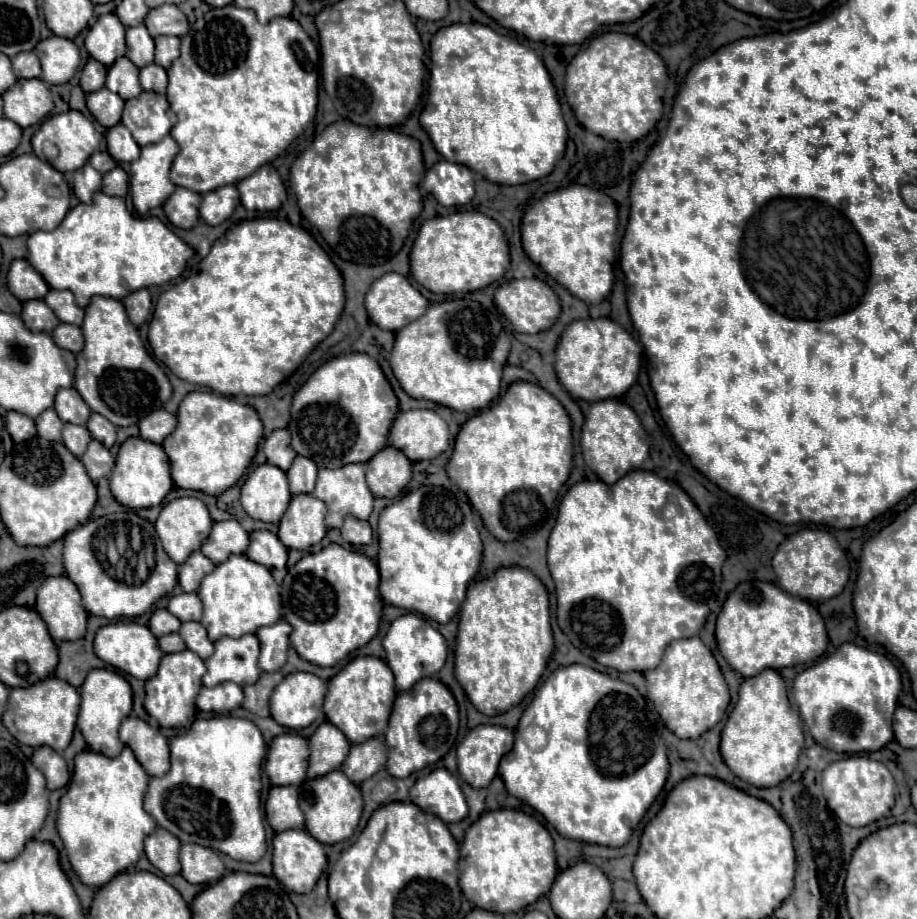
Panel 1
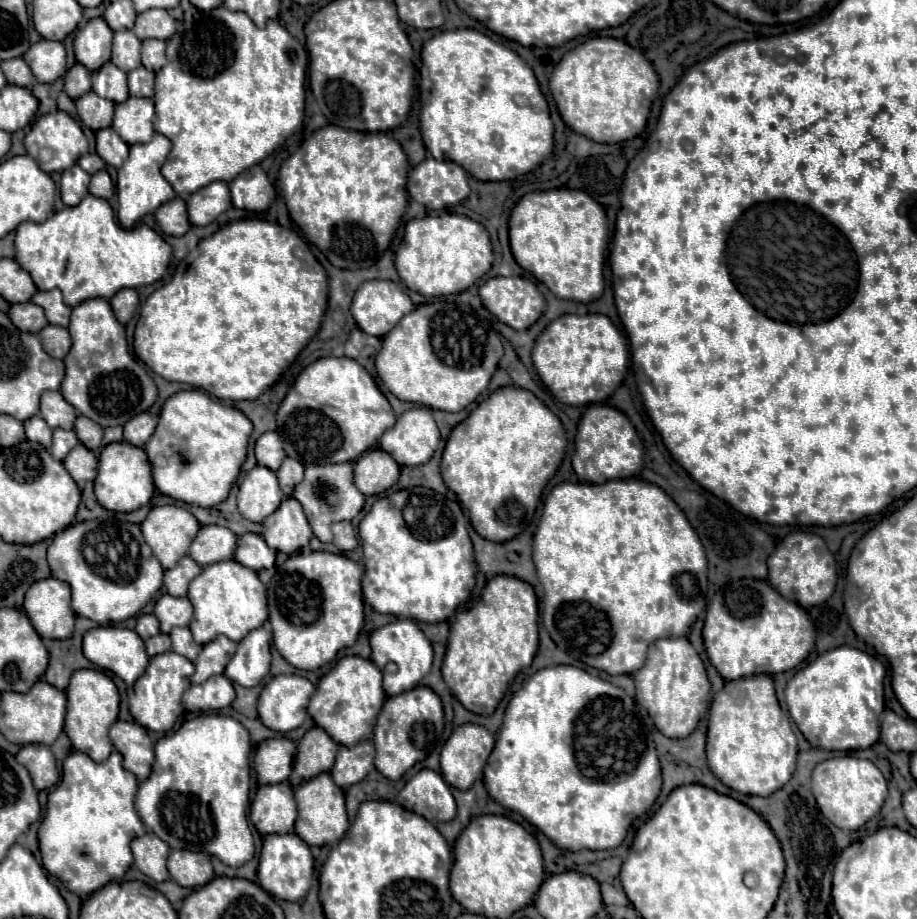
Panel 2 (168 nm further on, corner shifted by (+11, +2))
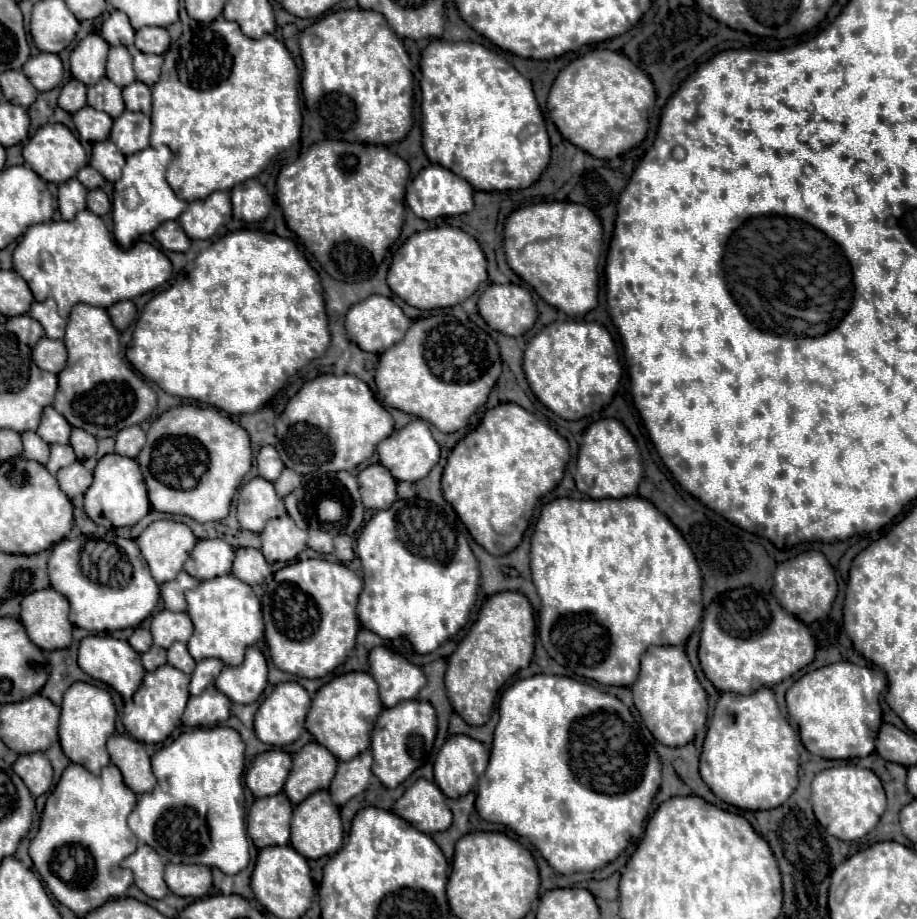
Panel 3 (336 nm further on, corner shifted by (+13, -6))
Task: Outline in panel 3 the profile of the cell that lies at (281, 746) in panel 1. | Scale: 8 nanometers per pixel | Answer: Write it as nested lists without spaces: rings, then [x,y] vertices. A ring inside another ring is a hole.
[[[268,750],[256,756],[246,774],[246,786],[256,798],[282,792],[286,776],[290,774],[292,758],[284,750]]]

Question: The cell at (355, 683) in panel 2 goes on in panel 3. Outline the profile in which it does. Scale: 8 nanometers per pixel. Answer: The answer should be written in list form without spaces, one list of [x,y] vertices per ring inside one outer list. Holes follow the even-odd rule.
[[[346,672],[332,678],[316,692],[306,716],[306,728],[316,742],[334,752],[338,760],[350,760],[358,752],[368,750],[370,732],[382,708],[384,706],[378,698],[378,686],[374,684],[374,678],[368,672]]]

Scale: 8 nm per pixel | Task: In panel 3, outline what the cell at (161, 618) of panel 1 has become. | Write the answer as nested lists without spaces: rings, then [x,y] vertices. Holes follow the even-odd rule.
[[[136,628],[134,630],[134,634],[128,638],[128,642],[130,642],[130,646],[136,650],[136,652],[146,652],[150,646],[152,646],[152,634],[150,634],[150,630],[146,630],[146,628]]]

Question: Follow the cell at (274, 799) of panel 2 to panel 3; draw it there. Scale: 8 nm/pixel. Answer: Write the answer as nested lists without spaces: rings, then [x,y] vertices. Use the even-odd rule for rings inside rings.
[[[284,792],[256,800],[248,812],[248,836],[256,848],[288,844],[292,802]]]

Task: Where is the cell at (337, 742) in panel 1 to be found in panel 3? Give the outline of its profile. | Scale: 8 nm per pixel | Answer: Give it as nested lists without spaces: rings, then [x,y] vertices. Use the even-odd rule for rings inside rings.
[[[318,742],[306,744],[300,752],[294,754],[292,772],[284,784],[286,796],[290,796],[292,804],[300,804],[310,792],[318,788],[328,788],[334,778],[338,760]]]

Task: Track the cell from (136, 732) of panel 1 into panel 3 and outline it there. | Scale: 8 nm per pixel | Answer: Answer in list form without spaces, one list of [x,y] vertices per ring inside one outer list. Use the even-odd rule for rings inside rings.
[[[122,734],[110,736],[108,754],[110,754],[110,760],[120,768],[126,780],[126,786],[132,792],[144,794],[144,792],[150,792],[150,788],[154,788],[156,780],[150,766],[150,756],[142,742]]]

